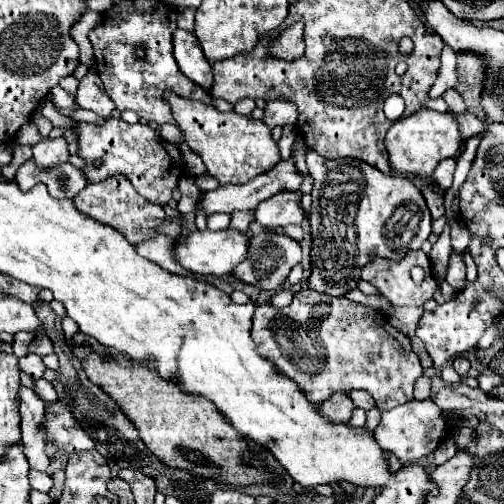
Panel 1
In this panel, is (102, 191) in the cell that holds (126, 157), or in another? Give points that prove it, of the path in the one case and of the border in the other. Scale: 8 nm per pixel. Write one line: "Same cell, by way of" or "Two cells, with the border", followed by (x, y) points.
Two cells, with the border (89, 183), (105, 180), (105, 177), (109, 175), (126, 176), (140, 196), (149, 200), (152, 204), (159, 204), (164, 207)

